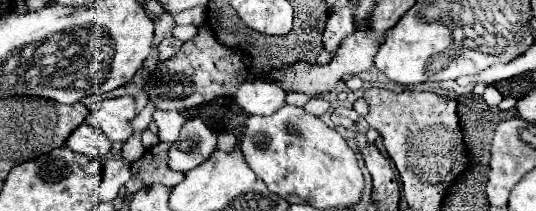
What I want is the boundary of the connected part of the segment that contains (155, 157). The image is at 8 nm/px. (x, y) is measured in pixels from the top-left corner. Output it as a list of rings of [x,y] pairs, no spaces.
[[[168,142],[156,144],[152,150],[148,150],[140,160],[132,162],[132,178],[126,182],[126,190],[130,194],[138,192],[140,188],[146,188],[150,184],[162,182],[170,188],[174,188],[178,182],[184,180],[184,174],[174,172],[168,168]]]

